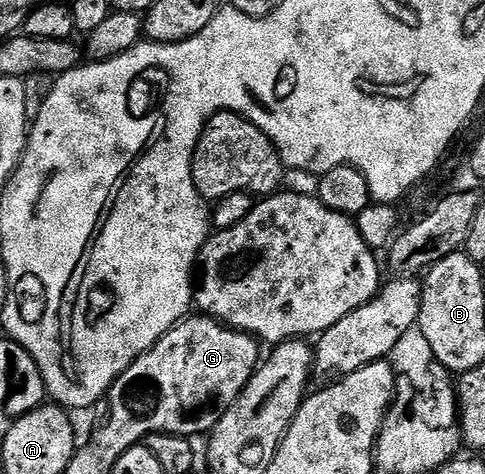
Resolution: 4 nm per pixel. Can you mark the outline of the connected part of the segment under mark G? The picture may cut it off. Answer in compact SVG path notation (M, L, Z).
M189 316L117 379L110 393L110 405L116 408L116 413L132 417L132 425L128 425L128 429L132 429L132 437L138 437L142 442L151 433L170 433L187 438L191 438L192 433L207 434L219 422L221 414L239 399L261 364L259 348L256 338L249 337L247 333L230 329L210 317Z

